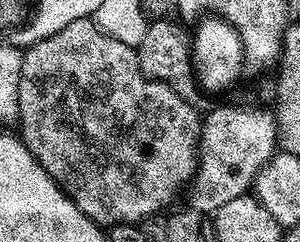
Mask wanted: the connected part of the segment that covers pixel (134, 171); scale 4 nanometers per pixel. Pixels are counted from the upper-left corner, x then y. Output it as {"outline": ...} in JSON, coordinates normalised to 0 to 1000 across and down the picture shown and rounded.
{"outline":[[[307,74],[287,83],[250,83],[220,107],[220,124],[193,124],[193,140],[167,140],[167,157],[140,157],[113,190],[77,202],[73,240],[73,322],[60,322],[60,558],[80,595],[113,636],[120,665],[180,736],[187,764],[227,806],[320,926],[337,934],[370,934],[377,926],[450,926],[463,930],[467,909],[490,893],[520,893],[543,860],[570,864],[573,839],[587,826],[587,806],[613,777],[613,756],[627,740],[650,731],[660,711],[660,616],[670,607],[667,562],[673,550],[673,479],[633,421],[620,421],[587,384],[577,364],[553,355],[540,339],[507,331],[473,289],[460,256],[460,223],[450,198],[437,198],[393,161],[347,136]]]}

